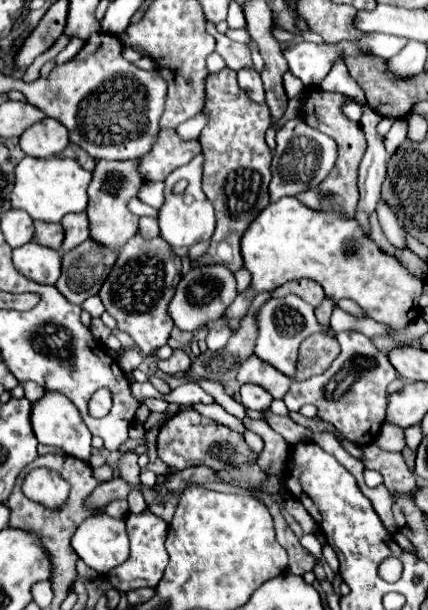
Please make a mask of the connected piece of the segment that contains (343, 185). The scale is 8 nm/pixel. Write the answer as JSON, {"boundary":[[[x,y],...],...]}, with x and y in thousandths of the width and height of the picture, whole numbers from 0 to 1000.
{"boundary":[[[720,143],[710,149],[710,169],[701,175],[701,189],[724,208],[738,208],[743,215],[762,218],[766,225],[776,225],[785,231],[790,261],[785,261],[785,270],[771,280],[771,287],[743,307],[692,320],[692,326],[701,326],[706,336],[715,336],[734,346],[785,346],[785,349],[813,352],[813,359],[822,359],[827,346],[832,346],[832,333],[836,333],[832,287],[836,287],[841,261],[850,254],[855,225],[850,225],[850,215],[836,208],[836,202],[827,202],[808,189],[799,189],[799,162],[813,162],[813,159],[799,152],[762,152],[748,143]]]}

